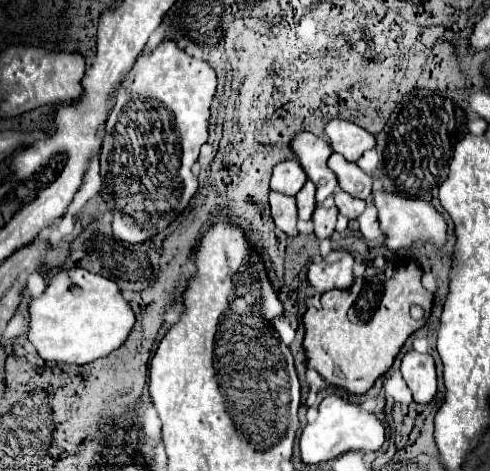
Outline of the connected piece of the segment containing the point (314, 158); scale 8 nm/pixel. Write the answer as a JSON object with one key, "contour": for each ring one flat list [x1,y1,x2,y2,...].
{"contour":[[301,132,301,134,297,134,297,138,293,140,291,146,297,154,297,160,305,168,305,174,309,176,309,180,315,182,317,204,321,204,337,188,337,178,327,168,327,160,333,154,329,142,311,132]]}

